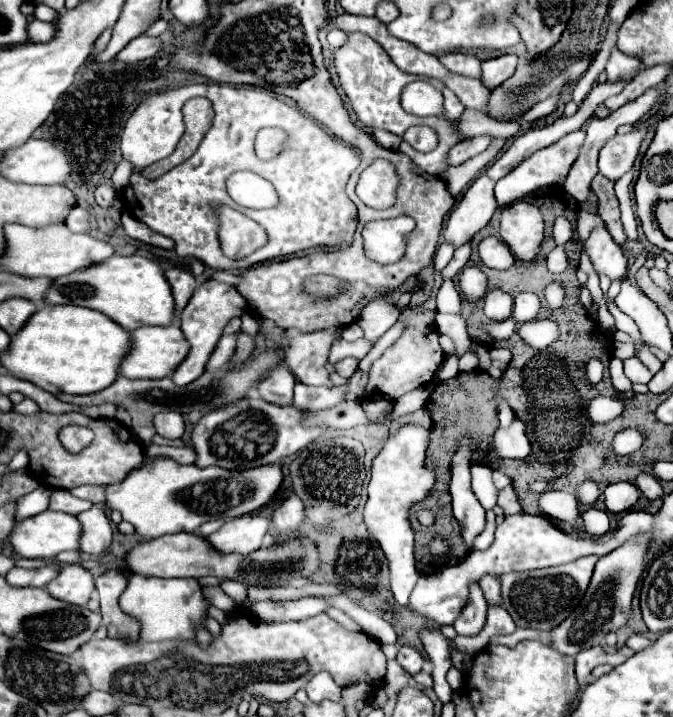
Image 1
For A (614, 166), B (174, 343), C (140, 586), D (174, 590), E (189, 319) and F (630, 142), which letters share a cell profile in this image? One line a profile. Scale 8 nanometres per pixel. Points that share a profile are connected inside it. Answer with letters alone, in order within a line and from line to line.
A F
B
C D
E

